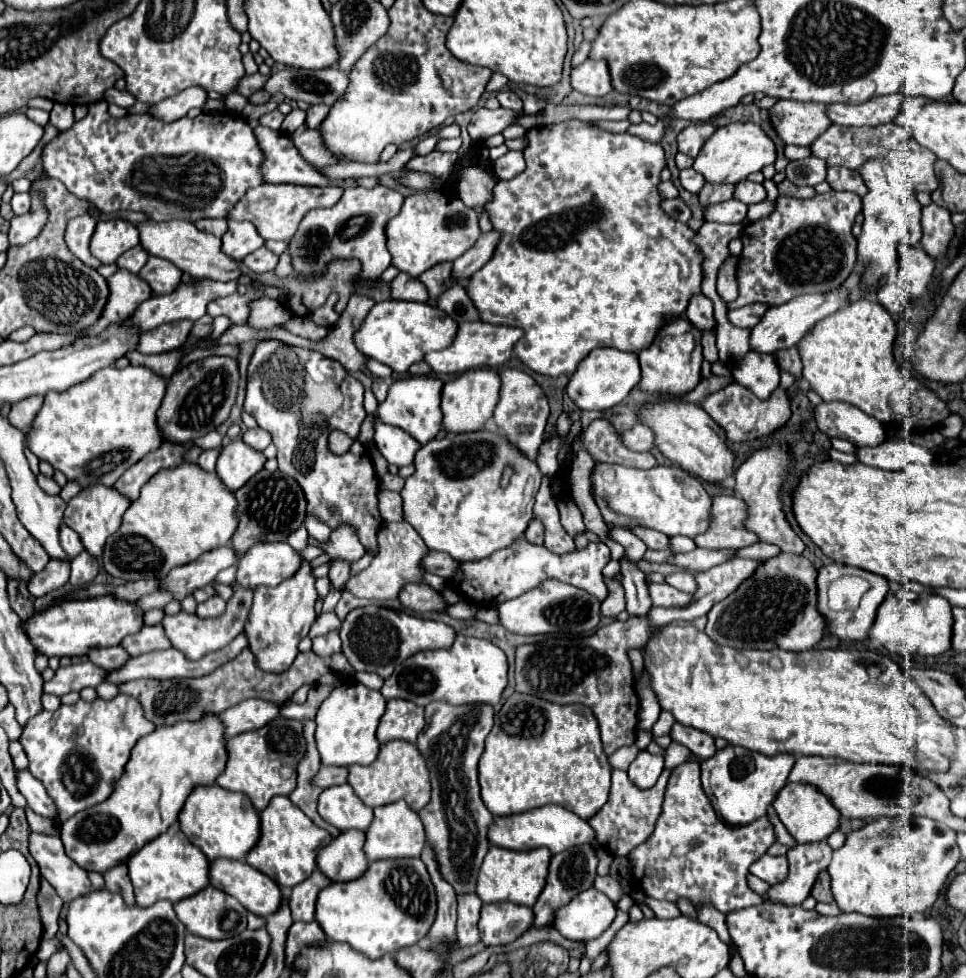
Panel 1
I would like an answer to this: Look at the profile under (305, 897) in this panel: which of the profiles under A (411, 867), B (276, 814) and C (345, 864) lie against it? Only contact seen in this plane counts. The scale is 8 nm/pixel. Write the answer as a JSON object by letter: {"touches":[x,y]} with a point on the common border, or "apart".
{"A":{"touches":[317,898]},"B":{"touches":[301,882]},"C":{"touches":[324,874]}}

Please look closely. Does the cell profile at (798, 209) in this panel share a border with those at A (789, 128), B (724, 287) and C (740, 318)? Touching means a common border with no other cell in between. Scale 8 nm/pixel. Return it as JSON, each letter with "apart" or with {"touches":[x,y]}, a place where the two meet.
{"A":"apart","B":{"touches":[736,282]},"C":{"touches":[749,304]}}

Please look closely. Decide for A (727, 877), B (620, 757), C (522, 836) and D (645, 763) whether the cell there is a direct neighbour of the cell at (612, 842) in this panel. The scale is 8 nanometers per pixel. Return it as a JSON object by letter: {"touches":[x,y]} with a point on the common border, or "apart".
{"A":{"touches":[656,819]},"B":{"touches":[619,769]},"C":{"touches":[591,827]},"D":{"touches":[639,786]}}

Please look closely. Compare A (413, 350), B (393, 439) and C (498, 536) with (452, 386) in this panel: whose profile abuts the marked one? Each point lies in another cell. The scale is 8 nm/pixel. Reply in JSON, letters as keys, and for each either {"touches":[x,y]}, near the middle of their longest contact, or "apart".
{"A":"apart","B":"apart","C":{"touches":[465,431]}}

